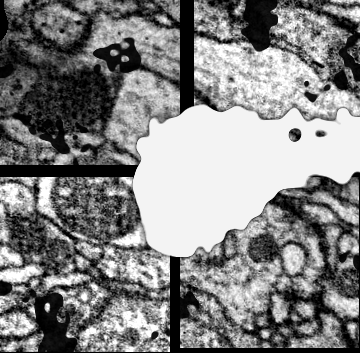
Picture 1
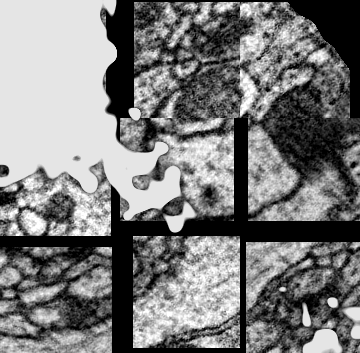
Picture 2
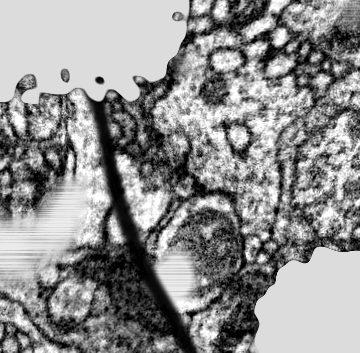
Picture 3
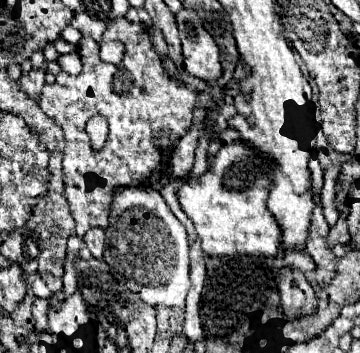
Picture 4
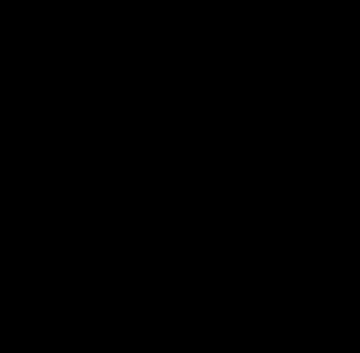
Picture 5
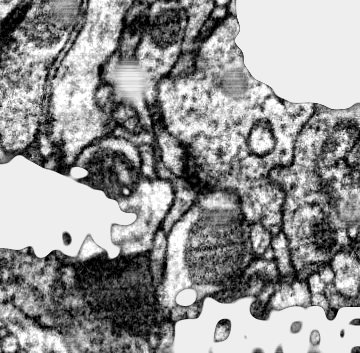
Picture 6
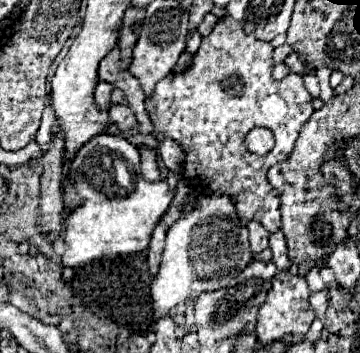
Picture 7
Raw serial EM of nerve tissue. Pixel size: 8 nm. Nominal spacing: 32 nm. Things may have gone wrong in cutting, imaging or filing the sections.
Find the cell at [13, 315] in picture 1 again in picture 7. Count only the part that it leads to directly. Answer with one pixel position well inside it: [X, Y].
[346, 262]

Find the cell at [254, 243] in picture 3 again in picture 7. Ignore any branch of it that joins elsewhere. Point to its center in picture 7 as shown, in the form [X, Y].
[259, 237]

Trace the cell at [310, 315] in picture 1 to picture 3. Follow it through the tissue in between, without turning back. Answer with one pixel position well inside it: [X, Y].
[279, 38]

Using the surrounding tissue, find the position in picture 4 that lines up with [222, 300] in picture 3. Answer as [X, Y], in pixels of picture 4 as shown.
[122, 295]

